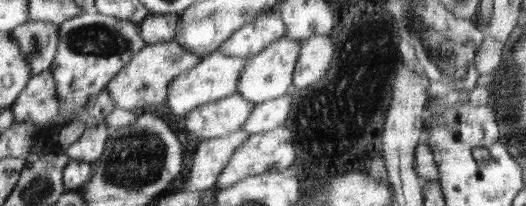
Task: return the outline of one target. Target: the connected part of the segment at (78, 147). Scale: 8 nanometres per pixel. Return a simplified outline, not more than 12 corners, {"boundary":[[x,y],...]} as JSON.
{"boundary":[[107,125],[86,129],[65,154],[70,161],[100,159]]}

